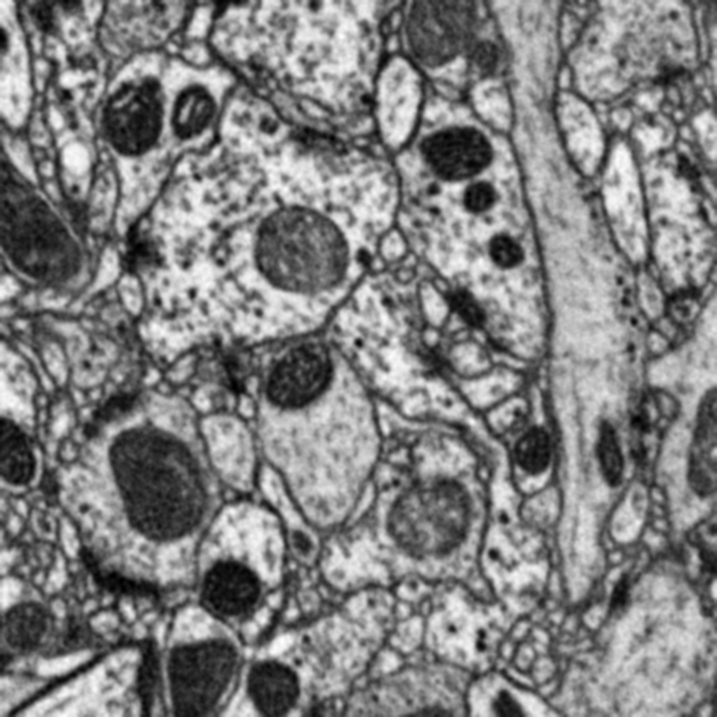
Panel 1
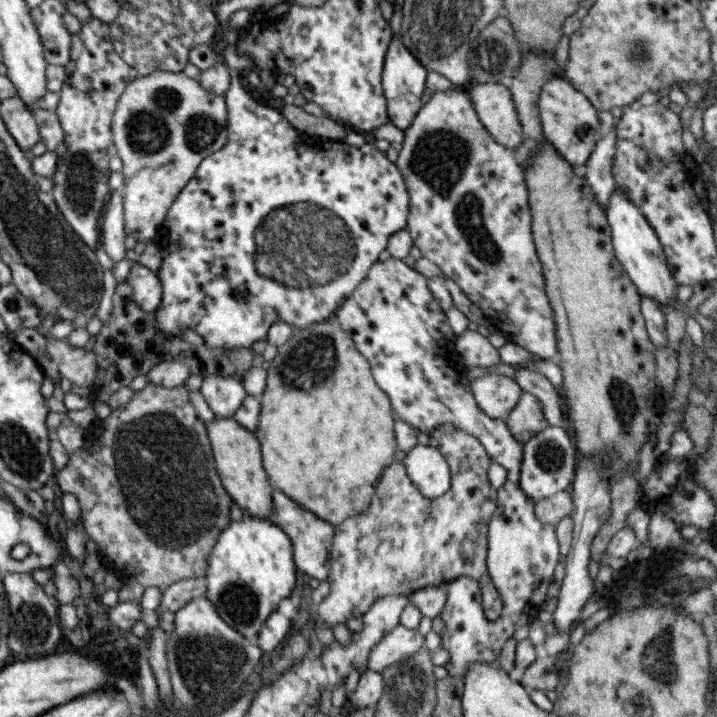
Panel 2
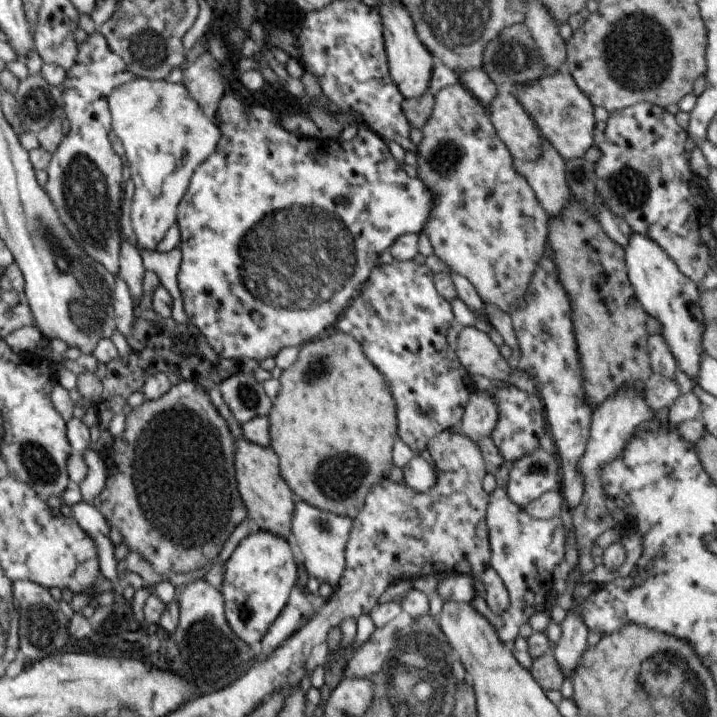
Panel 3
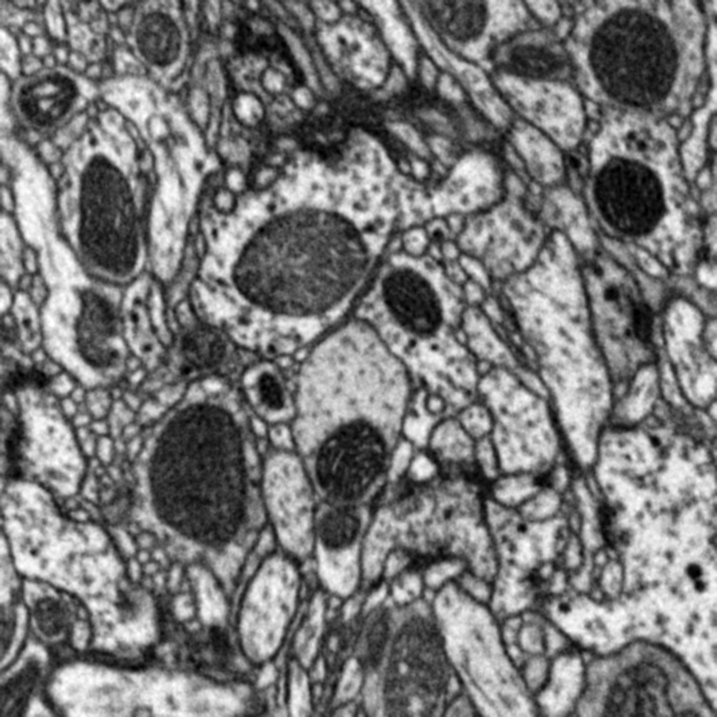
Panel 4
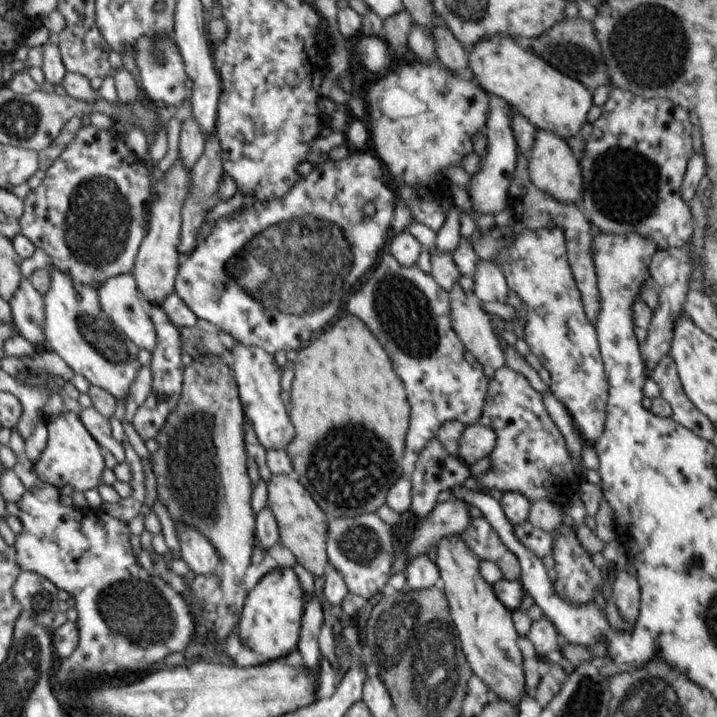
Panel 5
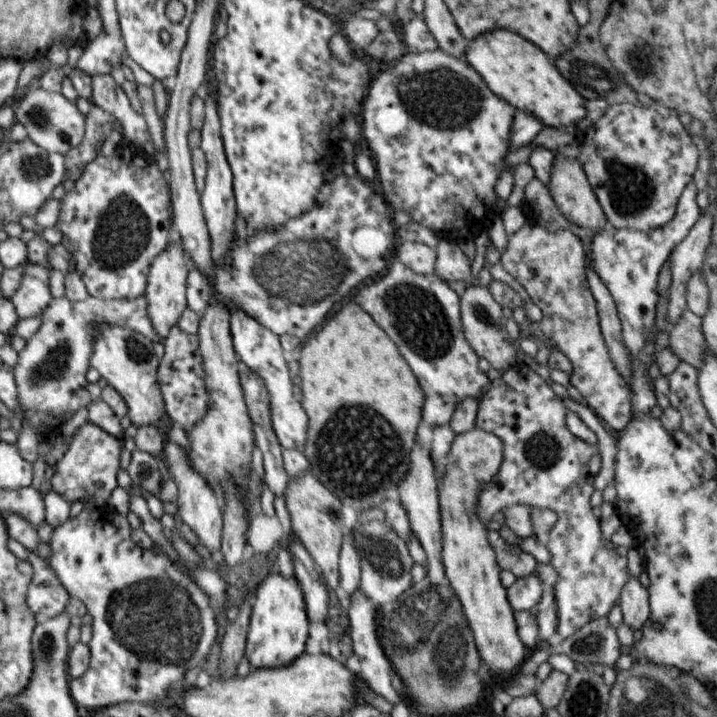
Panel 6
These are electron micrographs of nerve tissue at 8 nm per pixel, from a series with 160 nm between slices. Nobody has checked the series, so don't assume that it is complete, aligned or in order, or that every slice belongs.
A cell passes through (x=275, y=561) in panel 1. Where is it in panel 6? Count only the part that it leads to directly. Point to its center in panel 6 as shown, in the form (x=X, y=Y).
(x=278, y=633)

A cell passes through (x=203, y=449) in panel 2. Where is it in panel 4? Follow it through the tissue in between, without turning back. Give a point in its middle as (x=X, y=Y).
(x=200, y=485)

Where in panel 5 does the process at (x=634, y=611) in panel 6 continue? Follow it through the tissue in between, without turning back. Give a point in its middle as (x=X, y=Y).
(x=626, y=593)

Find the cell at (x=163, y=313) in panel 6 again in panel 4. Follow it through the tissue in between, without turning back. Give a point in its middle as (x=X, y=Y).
(x=181, y=158)

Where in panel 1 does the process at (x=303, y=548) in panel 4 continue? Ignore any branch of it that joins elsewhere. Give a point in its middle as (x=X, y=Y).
(x=234, y=453)

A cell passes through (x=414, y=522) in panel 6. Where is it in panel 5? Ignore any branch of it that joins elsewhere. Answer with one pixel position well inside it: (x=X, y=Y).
(x=422, y=574)

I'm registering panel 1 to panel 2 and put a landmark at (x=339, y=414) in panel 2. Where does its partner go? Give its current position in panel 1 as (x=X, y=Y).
(x=337, y=418)

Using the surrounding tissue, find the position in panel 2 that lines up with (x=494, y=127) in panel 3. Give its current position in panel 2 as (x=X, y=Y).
(x=488, y=125)

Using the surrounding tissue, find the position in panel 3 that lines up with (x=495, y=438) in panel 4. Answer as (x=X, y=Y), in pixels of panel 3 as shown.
(x=500, y=444)

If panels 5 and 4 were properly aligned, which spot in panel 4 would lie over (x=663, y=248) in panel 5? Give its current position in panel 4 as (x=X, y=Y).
(x=671, y=257)

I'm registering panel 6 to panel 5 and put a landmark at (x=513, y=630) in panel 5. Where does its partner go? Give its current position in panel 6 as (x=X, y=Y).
(x=514, y=631)

